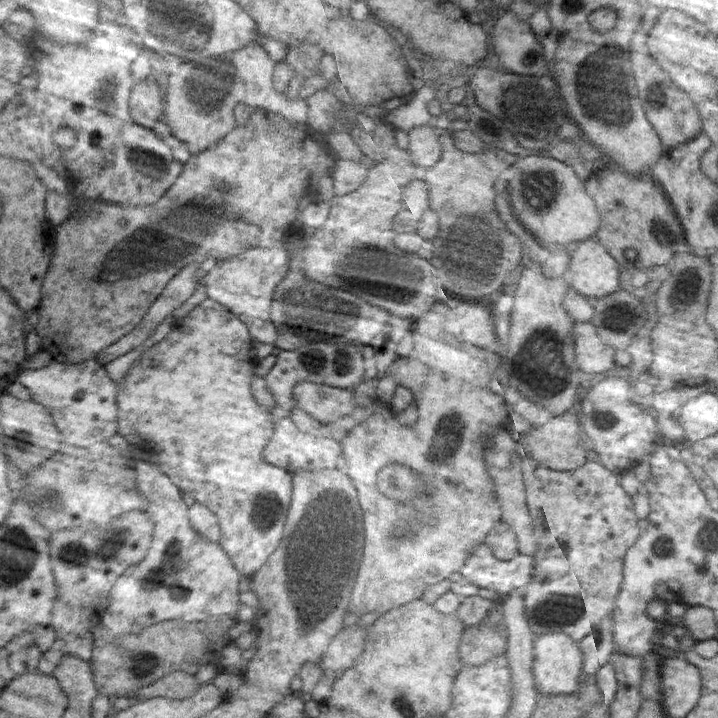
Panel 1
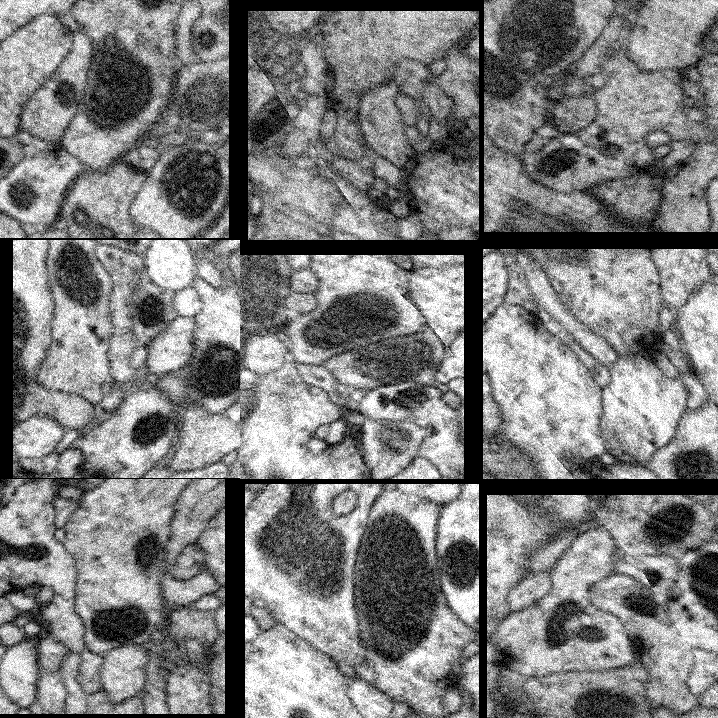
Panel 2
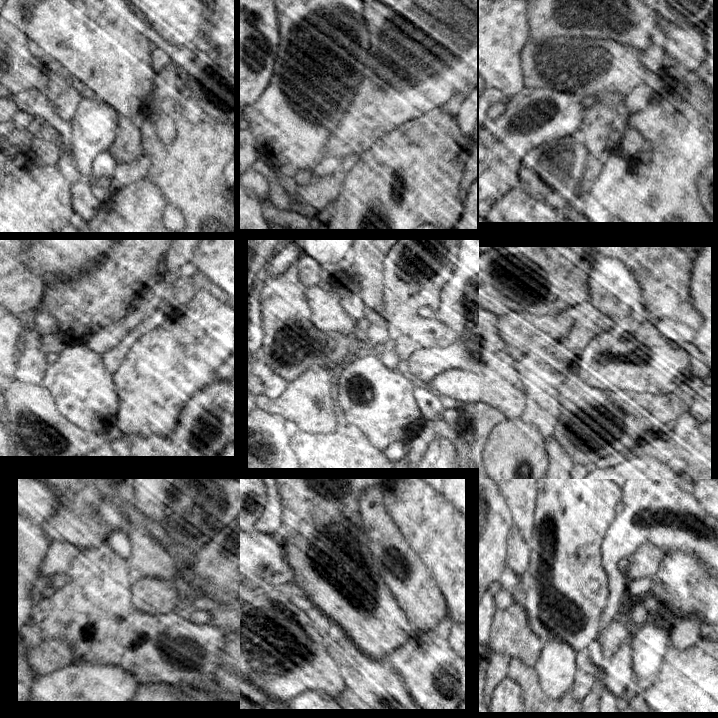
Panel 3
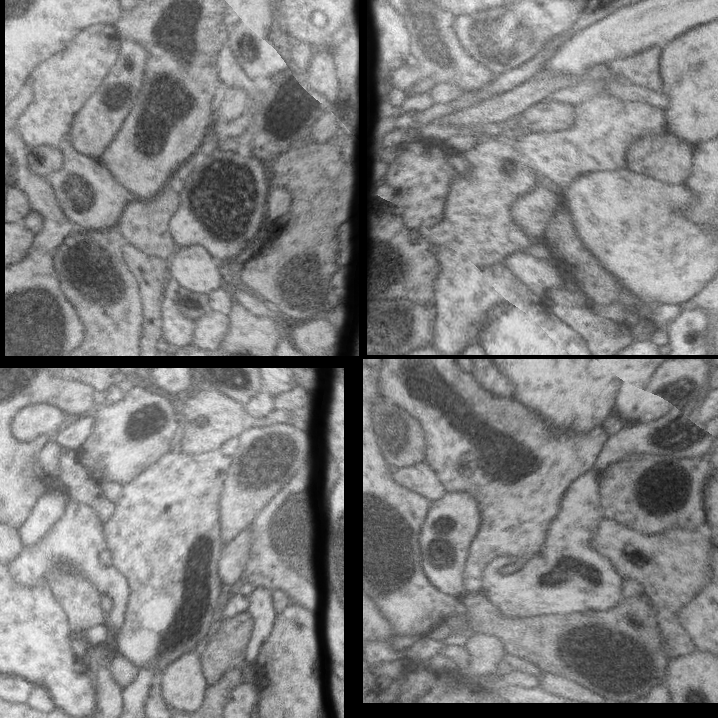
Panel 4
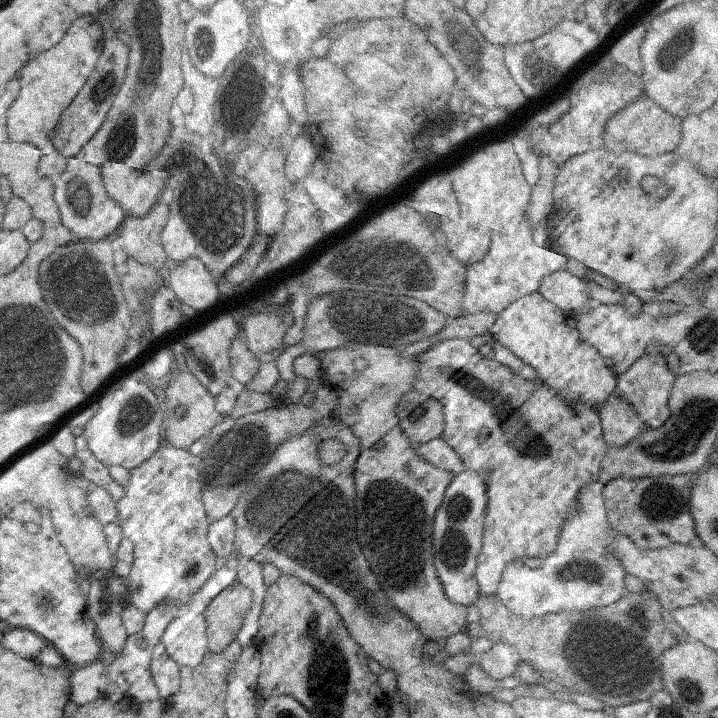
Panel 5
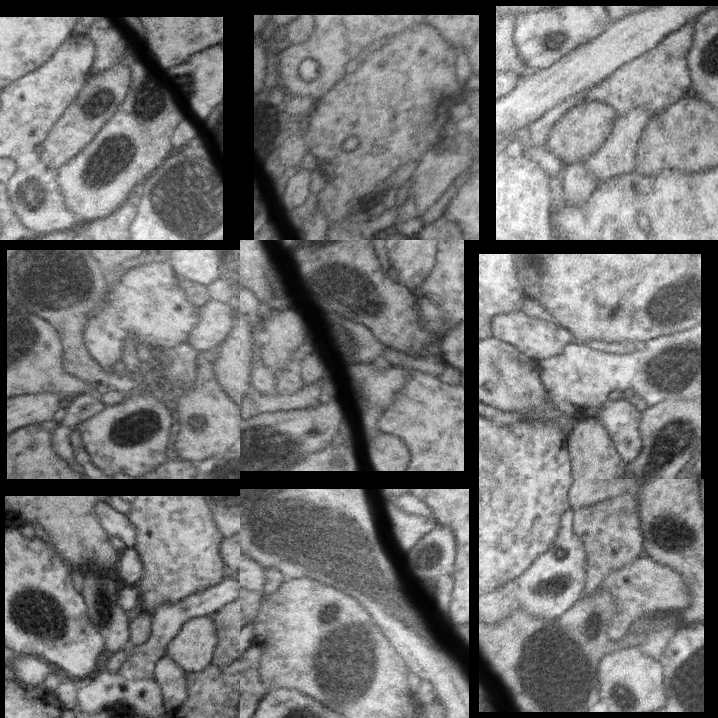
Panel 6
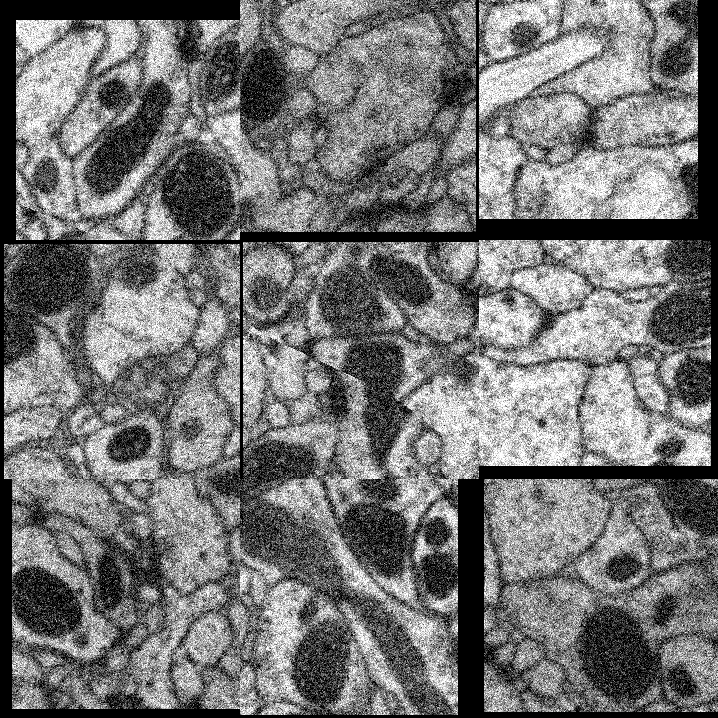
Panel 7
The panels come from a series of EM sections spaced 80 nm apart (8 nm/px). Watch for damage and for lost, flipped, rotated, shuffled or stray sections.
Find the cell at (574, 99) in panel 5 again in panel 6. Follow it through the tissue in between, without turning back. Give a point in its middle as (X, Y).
(619, 154)

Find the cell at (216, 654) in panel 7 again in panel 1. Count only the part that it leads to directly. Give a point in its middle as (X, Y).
(556, 663)

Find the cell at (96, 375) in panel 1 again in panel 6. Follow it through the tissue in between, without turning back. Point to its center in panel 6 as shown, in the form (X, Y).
(622, 420)

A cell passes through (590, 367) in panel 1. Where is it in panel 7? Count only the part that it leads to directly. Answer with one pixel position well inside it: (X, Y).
(216, 322)

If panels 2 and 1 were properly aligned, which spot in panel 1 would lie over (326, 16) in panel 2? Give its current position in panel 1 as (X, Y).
(405, 59)

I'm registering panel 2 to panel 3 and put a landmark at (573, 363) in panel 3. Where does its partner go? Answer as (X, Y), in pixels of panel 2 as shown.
(638, 638)

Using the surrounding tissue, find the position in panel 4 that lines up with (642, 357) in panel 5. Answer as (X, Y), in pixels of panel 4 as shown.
(630, 348)

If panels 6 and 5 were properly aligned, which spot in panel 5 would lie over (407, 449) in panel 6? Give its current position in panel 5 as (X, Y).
(440, 414)

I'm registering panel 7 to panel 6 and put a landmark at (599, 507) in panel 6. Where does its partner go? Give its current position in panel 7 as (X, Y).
(629, 486)

